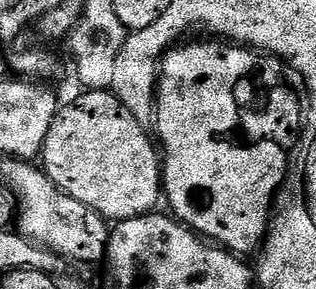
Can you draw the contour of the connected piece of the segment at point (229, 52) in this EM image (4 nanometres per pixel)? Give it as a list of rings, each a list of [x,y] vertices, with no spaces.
[[[223,40],[207,41],[211,42],[176,45],[163,55],[157,70],[153,130],[161,147],[161,190],[165,195],[165,202],[171,205],[170,213],[190,230],[222,246],[224,250],[231,251],[232,254],[254,255],[267,237],[277,195],[284,189],[285,184],[279,181],[279,178],[251,178],[247,170],[239,170],[239,162],[243,162],[243,166],[247,166],[247,162],[283,162],[283,154],[279,154],[275,146],[259,146],[259,150],[235,150],[235,146],[227,142],[227,130],[235,126],[231,86],[237,85],[240,74],[246,74],[249,60],[244,46],[228,44]]]

